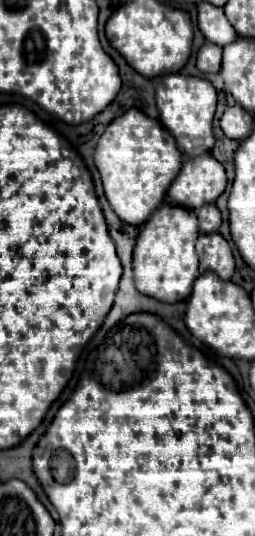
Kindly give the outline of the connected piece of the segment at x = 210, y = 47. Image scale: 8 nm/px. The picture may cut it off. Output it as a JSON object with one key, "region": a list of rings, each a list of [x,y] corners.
{"region":[[[205,42],[197,52],[197,68],[199,72],[219,72],[221,68],[221,46]]]}

